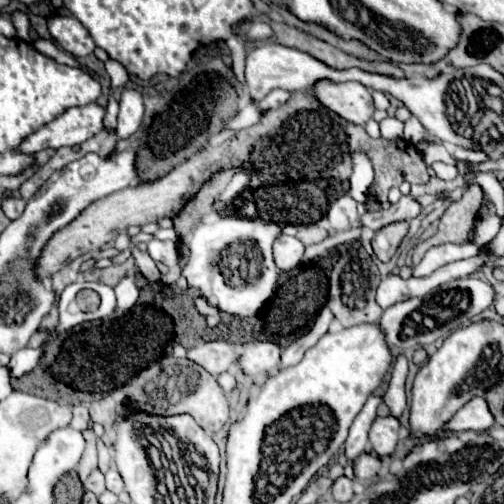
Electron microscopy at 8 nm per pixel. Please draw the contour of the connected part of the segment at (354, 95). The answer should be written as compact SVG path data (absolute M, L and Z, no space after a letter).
M320 79L312 85L312 95L324 107L356 125L364 125L374 113L372 95L358 81L336 83L330 79Z

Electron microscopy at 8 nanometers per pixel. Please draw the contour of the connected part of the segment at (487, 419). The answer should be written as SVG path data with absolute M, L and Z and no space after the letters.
M484 397L468 401L448 423L450 431L488 431L494 425L494 417Z

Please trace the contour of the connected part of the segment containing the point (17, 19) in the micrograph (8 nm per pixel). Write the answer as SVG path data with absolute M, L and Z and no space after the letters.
M16 13L16 15L12 17L12 23L14 23L14 27L16 27L18 37L30 43L32 39L30 39L30 21L28 21L28 17L26 17L24 13Z

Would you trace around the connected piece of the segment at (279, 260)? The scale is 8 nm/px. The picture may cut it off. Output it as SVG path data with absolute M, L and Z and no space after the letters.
M282 235L274 243L274 259L282 271L292 271L304 257L304 243L298 237Z

